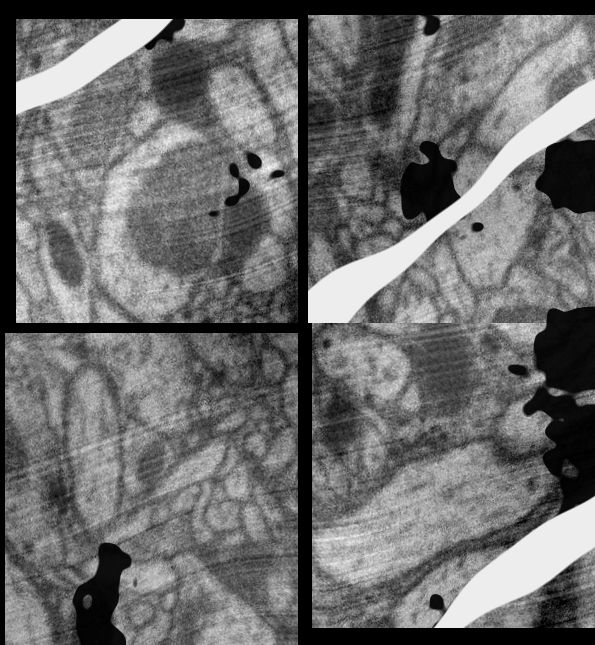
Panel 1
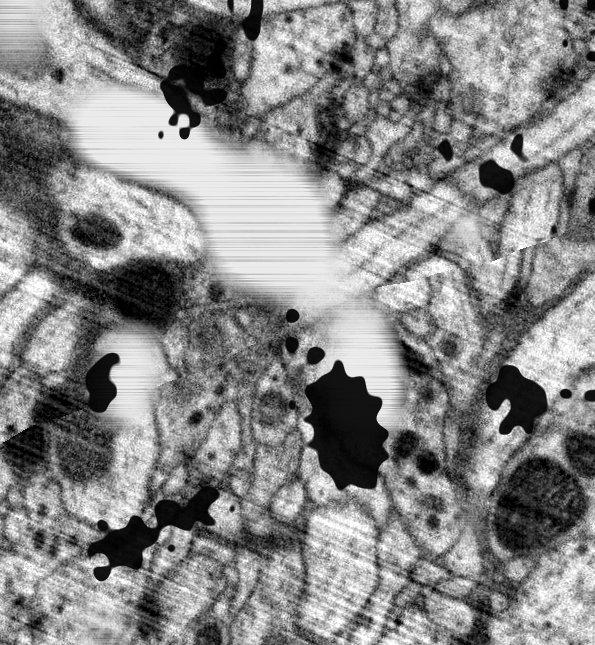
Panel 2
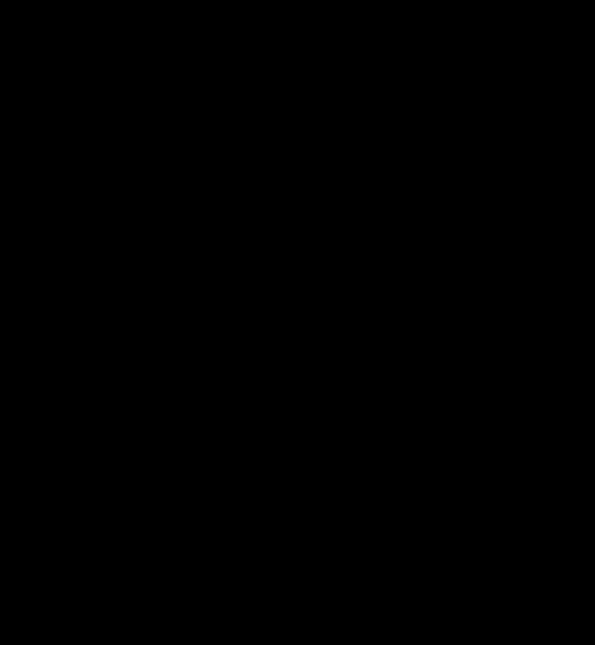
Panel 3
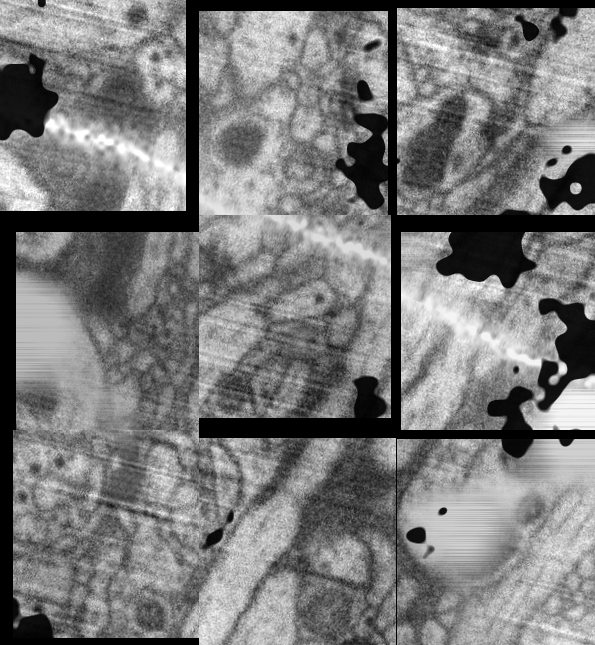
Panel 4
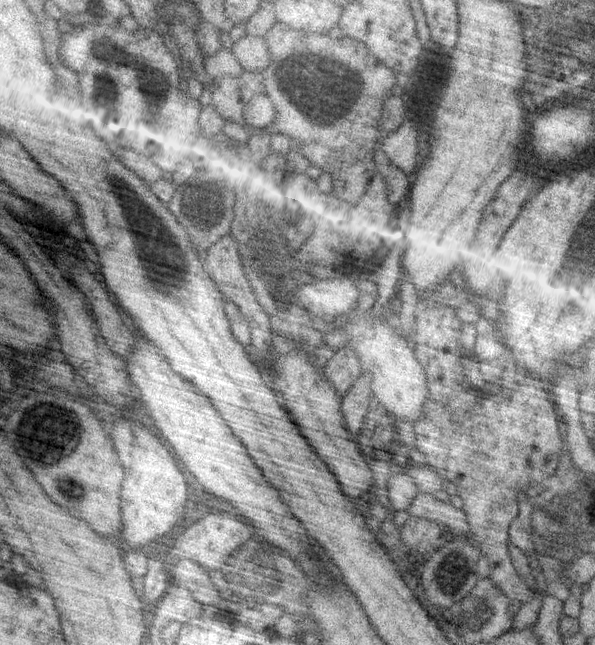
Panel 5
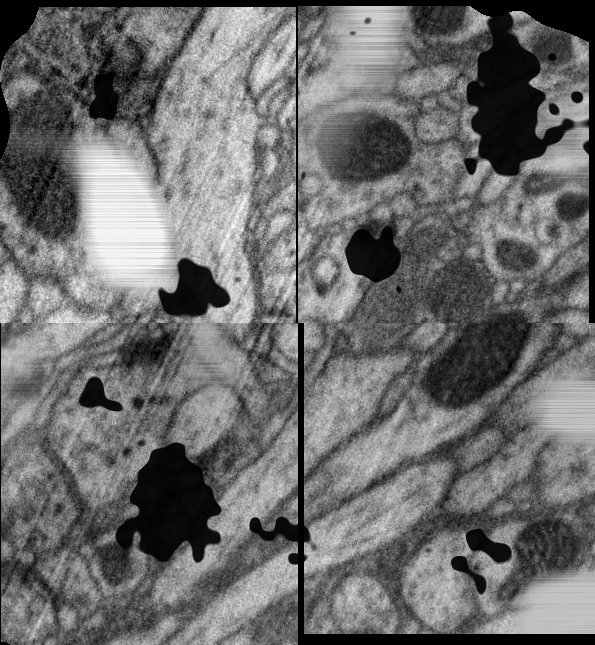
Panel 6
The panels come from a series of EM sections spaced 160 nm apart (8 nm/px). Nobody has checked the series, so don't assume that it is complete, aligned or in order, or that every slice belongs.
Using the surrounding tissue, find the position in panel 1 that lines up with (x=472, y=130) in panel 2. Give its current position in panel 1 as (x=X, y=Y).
(x=171, y=429)

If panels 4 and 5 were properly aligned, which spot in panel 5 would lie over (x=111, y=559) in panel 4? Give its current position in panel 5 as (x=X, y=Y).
(x=480, y=528)

